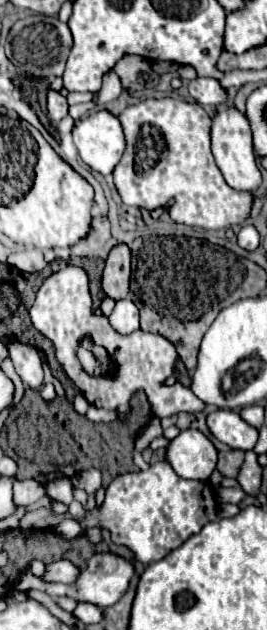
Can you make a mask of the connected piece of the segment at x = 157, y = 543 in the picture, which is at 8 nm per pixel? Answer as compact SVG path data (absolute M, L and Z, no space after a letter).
M155 463L147 471L123 473L111 481L105 489L105 501L101 509L86 511L81 519L72 515L49 515L45 511L25 513L21 521L21 529L29 529L27 525L43 525L43 523L59 523L63 519L75 519L85 530L98 526L107 529L113 537L113 543L125 545L133 551L135 559L141 563L153 563L163 559L167 553L177 549L191 535L199 533L205 523L217 519L217 499L211 487L203 481L187 481L181 479L169 463Z

